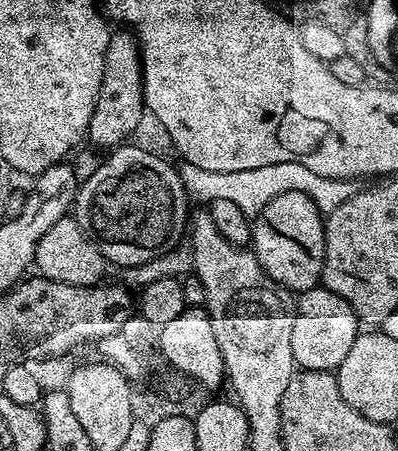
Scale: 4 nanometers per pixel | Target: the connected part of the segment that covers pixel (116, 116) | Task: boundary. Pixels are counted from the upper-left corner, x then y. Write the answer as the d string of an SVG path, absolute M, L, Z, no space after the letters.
M127 31L124 32L112 32L102 70L102 86L98 86L94 114L90 114L90 126L86 133L87 143L100 150L121 147L127 141L124 139L139 126L140 119L146 116L144 67L140 61L140 45Z

